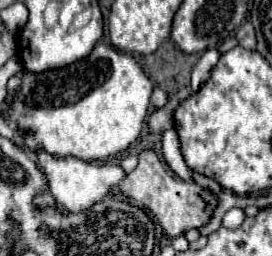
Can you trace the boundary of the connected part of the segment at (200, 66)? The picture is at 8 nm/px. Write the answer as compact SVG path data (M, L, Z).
M205 51L201 55L201 59L197 61L197 65L195 65L193 73L191 73L191 89L193 91L197 91L209 79L209 73L215 67L217 61L219 61L219 53L217 51Z

